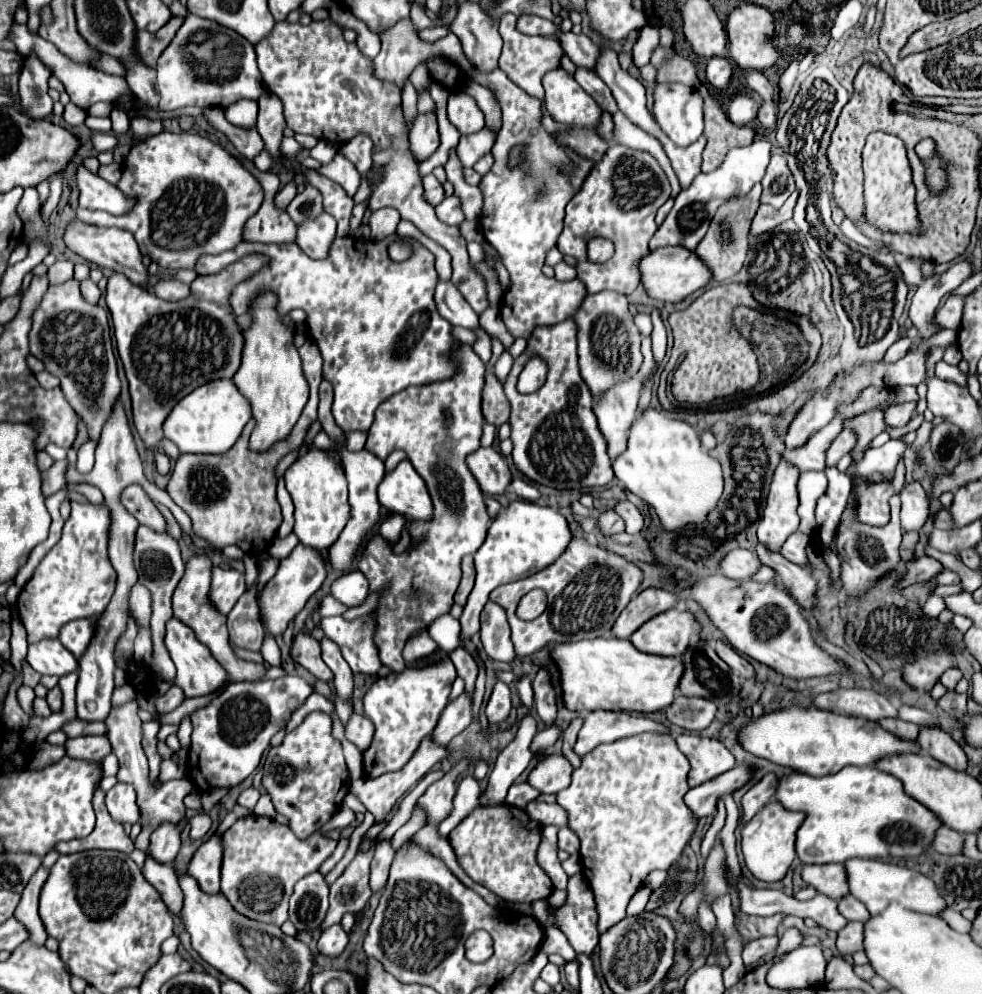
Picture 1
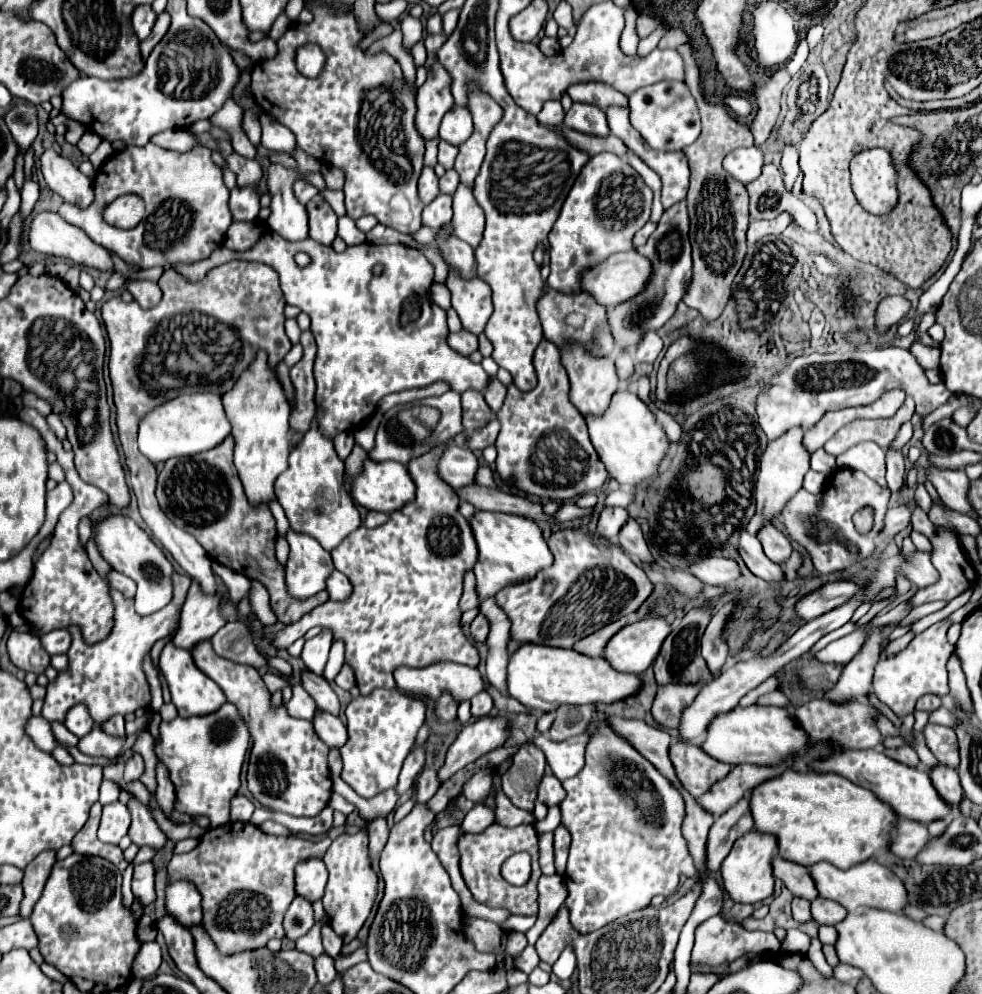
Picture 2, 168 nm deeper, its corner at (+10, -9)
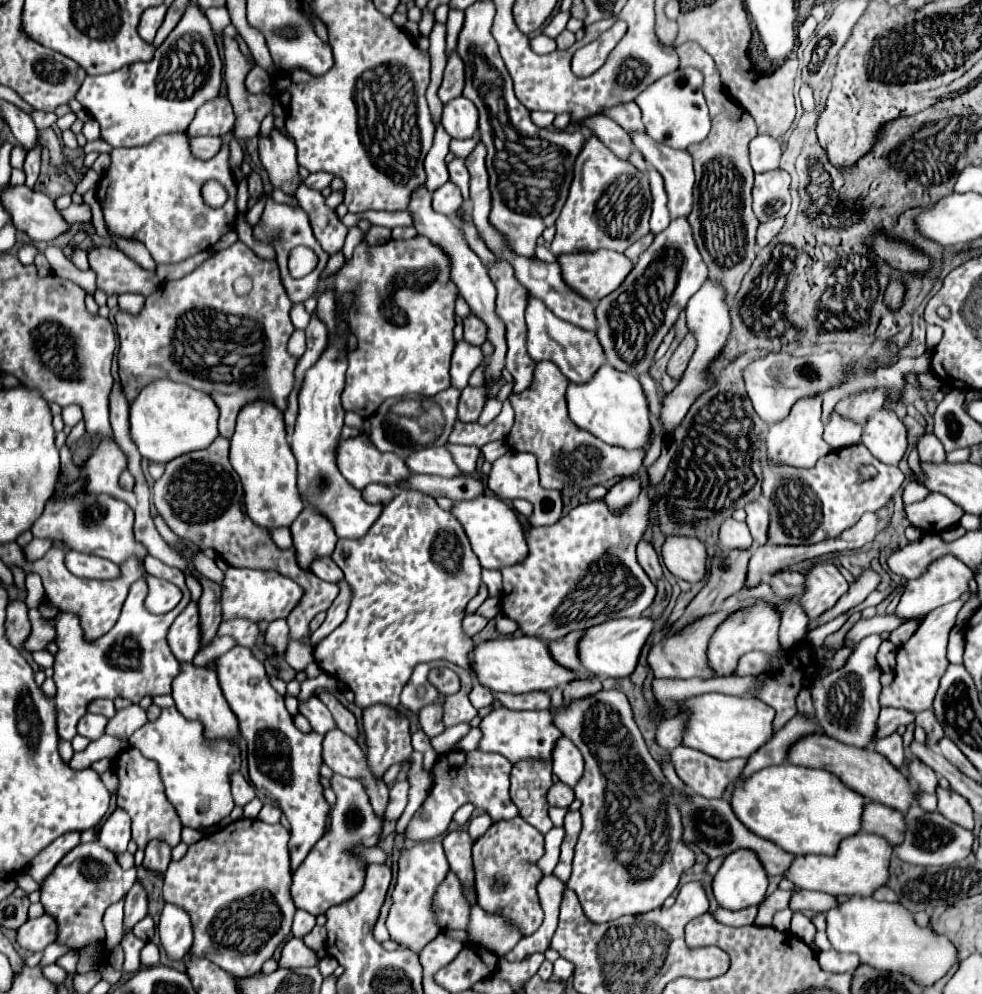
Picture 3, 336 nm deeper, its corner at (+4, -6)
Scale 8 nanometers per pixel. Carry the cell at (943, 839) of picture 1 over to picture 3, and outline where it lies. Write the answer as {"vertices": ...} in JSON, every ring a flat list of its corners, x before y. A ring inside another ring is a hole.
{"vertices":[[873,801,865,803,863,815,861,815,861,831,885,835,889,843,893,845,901,841,903,829,905,829,905,819,899,811,889,809,881,803,873,803]]}

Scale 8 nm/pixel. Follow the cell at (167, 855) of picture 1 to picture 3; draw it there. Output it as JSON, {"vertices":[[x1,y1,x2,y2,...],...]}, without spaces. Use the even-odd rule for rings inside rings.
{"vertices":[[135,883,125,897,125,917,123,917,123,935,135,927,147,915,147,895,145,889]]}

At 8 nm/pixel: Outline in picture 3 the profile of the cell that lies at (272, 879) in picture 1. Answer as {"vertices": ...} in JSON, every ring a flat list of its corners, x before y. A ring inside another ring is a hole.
{"vertices":[[239,819,189,845,189,851,181,861,169,863,169,871,163,879,163,899,165,903,173,903,189,913,195,937,189,949,193,957,205,957,233,977,255,975,261,965,271,959,277,945,291,933,289,927,295,913,289,895,291,869,287,843,289,831,281,823,269,825,259,819]]}

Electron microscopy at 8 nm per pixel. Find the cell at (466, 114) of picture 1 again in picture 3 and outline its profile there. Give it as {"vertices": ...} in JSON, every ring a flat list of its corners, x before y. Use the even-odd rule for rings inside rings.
{"vertices":[[467,97,443,105,443,127,453,139,469,139,477,133,477,107]]}

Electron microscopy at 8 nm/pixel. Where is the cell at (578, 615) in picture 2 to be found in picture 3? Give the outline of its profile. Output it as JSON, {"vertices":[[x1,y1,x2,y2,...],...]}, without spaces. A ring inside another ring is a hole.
{"vertices":[[647,487,621,511,609,511,603,499,573,507,549,527,525,533,529,555,501,569,503,615,515,619,523,635,545,641,559,639,597,623,619,617,639,617,655,599,655,585,641,571,635,549,649,525,651,499]]}

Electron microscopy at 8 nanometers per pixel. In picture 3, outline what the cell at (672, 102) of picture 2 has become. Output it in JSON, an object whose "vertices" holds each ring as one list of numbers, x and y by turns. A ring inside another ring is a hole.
{"vertices":[[679,67,673,73,657,79,637,99,643,113,647,135,667,147,687,149,693,143,701,143,711,129,709,109,703,97,703,75,693,67]]}

